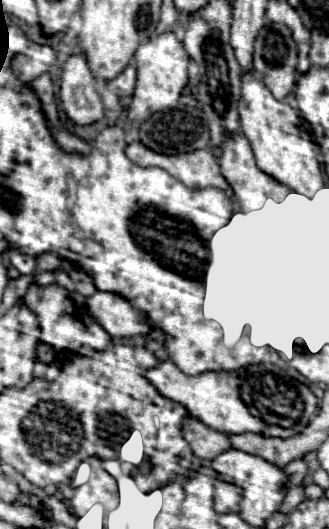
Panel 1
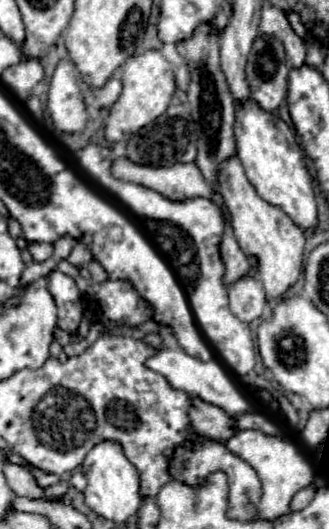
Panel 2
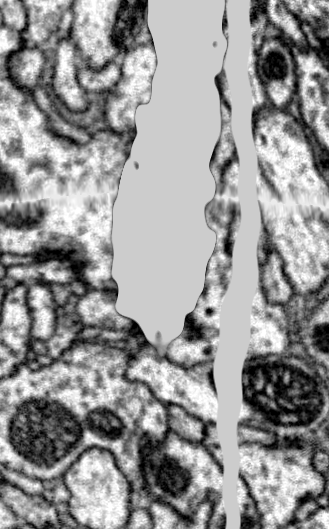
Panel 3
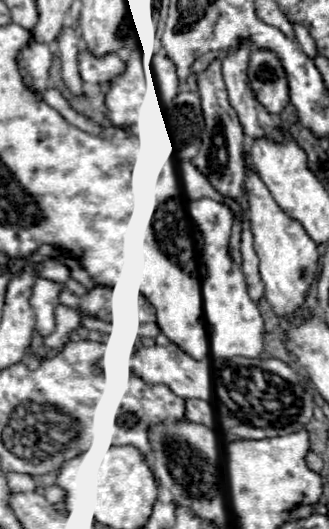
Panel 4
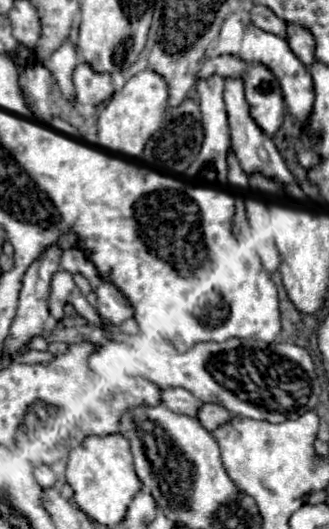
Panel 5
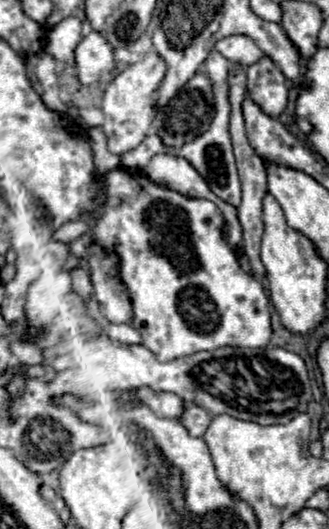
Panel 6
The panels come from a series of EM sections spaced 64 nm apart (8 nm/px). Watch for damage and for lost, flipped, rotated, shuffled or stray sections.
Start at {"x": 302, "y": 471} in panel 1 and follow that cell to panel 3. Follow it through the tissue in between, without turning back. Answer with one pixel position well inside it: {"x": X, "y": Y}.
{"x": 322, "y": 461}

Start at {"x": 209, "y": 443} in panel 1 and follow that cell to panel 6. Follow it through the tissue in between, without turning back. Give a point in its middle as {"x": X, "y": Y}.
{"x": 167, "y": 406}

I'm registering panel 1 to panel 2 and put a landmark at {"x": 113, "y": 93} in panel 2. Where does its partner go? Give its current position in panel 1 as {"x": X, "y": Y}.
{"x": 127, "y": 79}

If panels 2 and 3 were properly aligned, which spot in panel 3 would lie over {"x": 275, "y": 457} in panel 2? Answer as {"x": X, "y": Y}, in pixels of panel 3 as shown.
{"x": 271, "y": 472}

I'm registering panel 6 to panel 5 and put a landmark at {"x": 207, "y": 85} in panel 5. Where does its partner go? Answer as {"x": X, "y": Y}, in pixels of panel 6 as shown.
{"x": 213, "y": 65}

